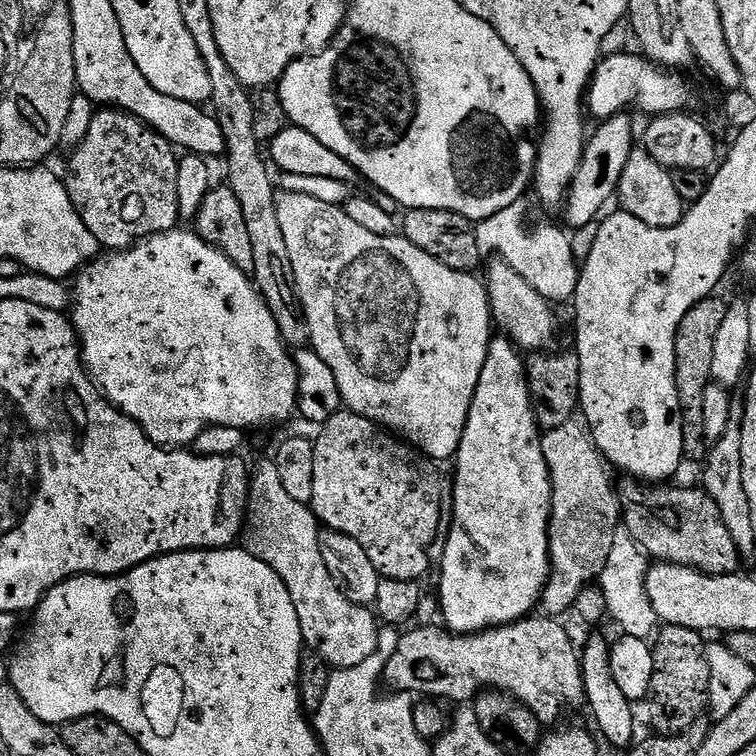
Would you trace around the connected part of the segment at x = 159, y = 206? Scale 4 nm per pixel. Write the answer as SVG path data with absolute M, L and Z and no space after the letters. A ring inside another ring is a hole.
M105 107L97 111L90 124L89 133L76 148L71 149L68 160L66 187L72 205L78 210L86 230L105 249L127 250L133 244L139 244L148 236L157 236L173 231L180 220L178 210L178 159L177 149L169 144L168 139L158 135L150 126L119 108Z

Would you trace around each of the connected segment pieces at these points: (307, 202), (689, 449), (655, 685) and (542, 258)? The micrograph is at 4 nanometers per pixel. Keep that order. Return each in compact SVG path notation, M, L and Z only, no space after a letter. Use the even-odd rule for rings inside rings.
M284 192L277 199L276 205L278 222L281 223L282 234L286 238L286 251L290 253L290 266L294 266L296 293L300 296L300 305L304 308L310 326L310 347L322 358L322 362L326 362L326 366L330 366L330 370L334 370L334 378L338 382L338 390L342 394L347 411L373 420L381 428L403 438L433 462L451 461L462 442L474 390L478 386L482 366L486 366L486 354L494 339L492 308L488 304L485 281L481 277L479 280L479 275L470 272L450 270L450 266L438 262L438 258L426 254L426 250L418 250L418 246L414 246L414 242L410 242L403 234L370 234L370 230L358 226L358 222L353 222L344 213L343 207L335 204L318 202L318 198L310 198L306 194Z
M713 294L698 302L682 318L676 335L676 385L680 409L684 411L684 459L690 465L705 463L710 451L709 441L705 440L706 426L702 402L706 398L706 390L713 383L712 367L714 366L714 338L718 338L718 330L728 313L729 301L719 300L719 295Z
M664 624L655 637L652 657L652 724L659 735L677 735L693 726L696 720L701 719L709 711L710 662L706 658L705 637L686 626Z
M521 198L481 221L476 228L480 249L486 254L496 251L499 259L514 267L549 303L569 303L575 297L580 281L580 266L574 258L571 235L563 227L560 229L550 222L530 226L527 223L529 212L527 201Z

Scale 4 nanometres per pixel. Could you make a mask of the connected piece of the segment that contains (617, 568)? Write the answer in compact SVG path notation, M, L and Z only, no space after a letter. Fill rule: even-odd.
M623 526L617 528L614 534L614 546L610 546L610 558L606 558L606 570L602 570L598 583L606 594L609 617L620 623L619 631L626 636L637 636L640 640L648 640L658 628L656 611L646 590L649 567L648 553L632 537L630 530Z

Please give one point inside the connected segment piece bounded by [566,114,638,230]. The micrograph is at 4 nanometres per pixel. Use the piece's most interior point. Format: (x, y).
(606, 152)

